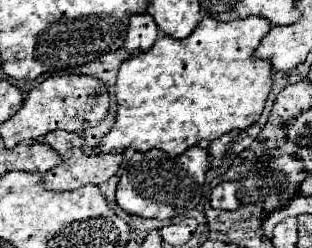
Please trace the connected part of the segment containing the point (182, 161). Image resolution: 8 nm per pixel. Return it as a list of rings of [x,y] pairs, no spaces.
[[[192,147],[190,151],[178,157],[170,157],[160,149],[134,153],[118,181],[116,201],[130,215],[154,217],[154,219],[180,217],[200,203],[204,177],[208,169],[210,169],[210,153],[208,149],[202,147]]]

